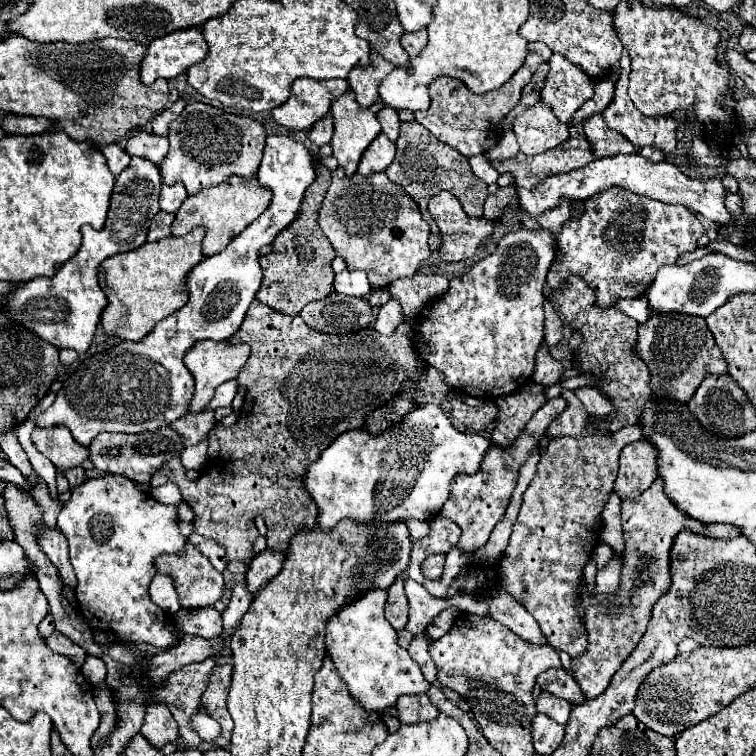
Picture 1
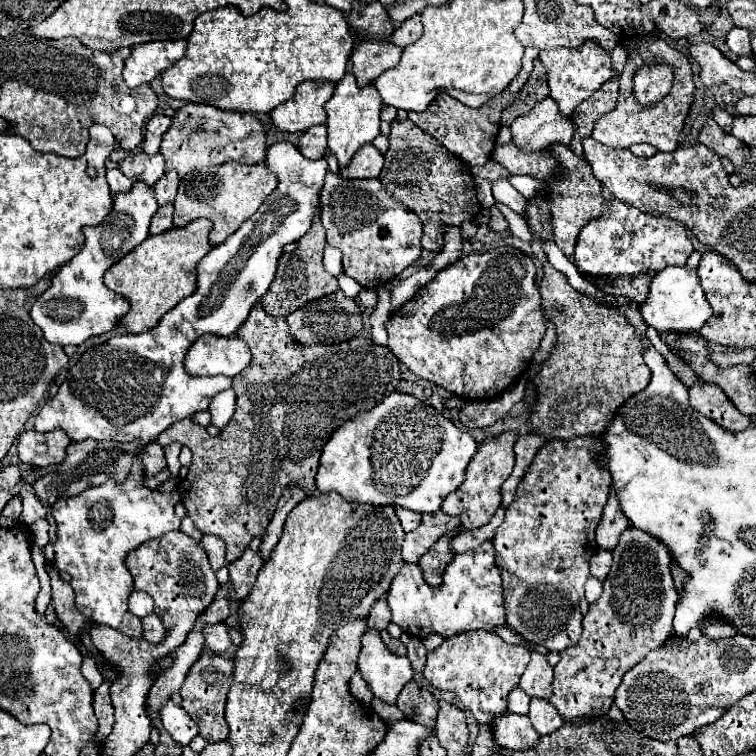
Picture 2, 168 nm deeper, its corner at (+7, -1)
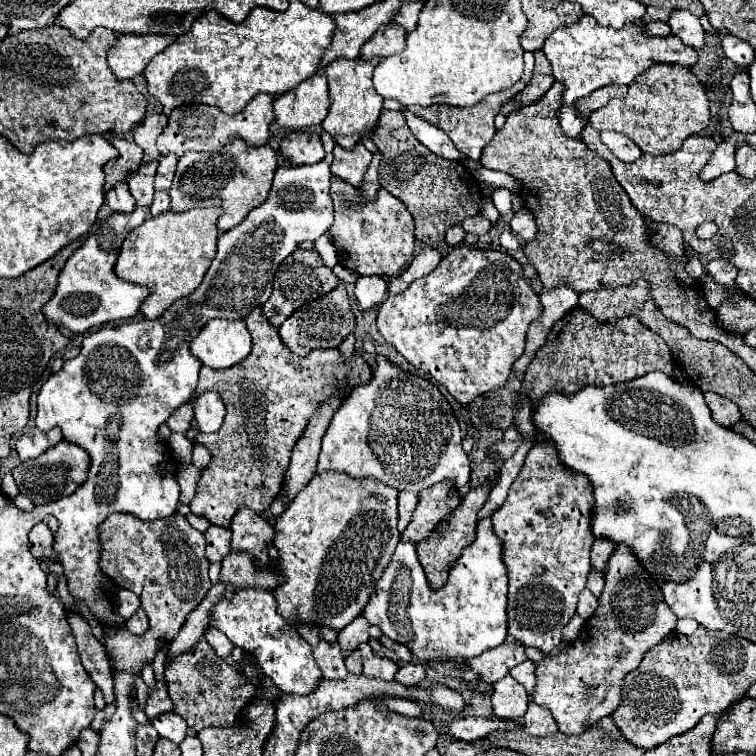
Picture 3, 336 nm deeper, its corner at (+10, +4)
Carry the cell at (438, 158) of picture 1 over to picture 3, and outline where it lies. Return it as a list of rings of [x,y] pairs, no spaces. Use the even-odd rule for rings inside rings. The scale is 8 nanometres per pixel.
[[[381,110],[377,128],[371,132],[375,146],[383,154],[379,166],[381,186],[399,198],[415,218],[415,238],[427,246],[439,246],[451,226],[461,224],[467,216],[477,216],[483,200],[481,186],[463,162],[445,160],[425,148],[409,130],[403,112]]]

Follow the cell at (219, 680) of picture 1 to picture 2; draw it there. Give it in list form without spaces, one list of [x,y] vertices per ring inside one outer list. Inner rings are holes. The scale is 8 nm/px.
[[[204,649],[200,659],[190,667],[184,685],[180,687],[182,707],[196,721],[200,735],[208,743],[218,743],[228,737],[228,725],[224,719],[224,703],[226,703],[226,693],[230,685],[232,685],[232,661],[212,653],[210,649]]]

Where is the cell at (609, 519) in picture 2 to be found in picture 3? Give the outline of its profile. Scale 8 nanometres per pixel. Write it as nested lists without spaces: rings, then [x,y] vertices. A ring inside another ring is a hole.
[[[595,540],[593,544],[593,550],[591,550],[591,568],[605,574],[607,572],[607,562],[609,562],[609,556],[615,552],[615,546],[611,544],[611,540]]]

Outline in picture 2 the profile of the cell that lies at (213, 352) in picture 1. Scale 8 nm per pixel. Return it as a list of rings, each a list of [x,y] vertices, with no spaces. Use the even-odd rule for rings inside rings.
[[[202,335],[186,353],[184,367],[190,375],[238,375],[248,367],[252,355],[236,335]]]

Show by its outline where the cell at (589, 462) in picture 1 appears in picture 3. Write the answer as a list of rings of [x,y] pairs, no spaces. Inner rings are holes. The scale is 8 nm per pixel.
[[[535,444],[525,464],[511,484],[505,504],[493,514],[493,528],[503,540],[503,558],[509,574],[509,634],[523,646],[551,654],[551,650],[561,644],[561,630],[573,618],[577,608],[577,596],[585,588],[587,574],[591,570],[589,552],[595,542],[591,534],[591,510],[593,510],[591,484],[583,474],[573,474],[567,470],[559,458],[553,444]]]

